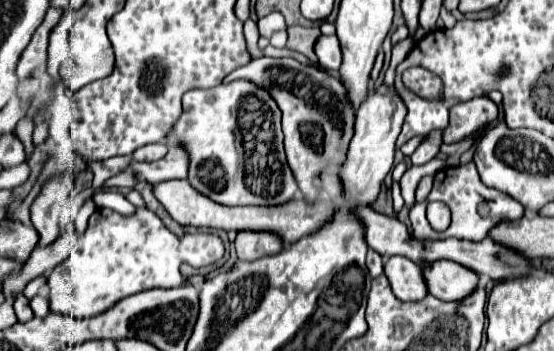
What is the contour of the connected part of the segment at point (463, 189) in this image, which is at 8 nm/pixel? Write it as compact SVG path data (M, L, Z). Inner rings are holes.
M467 162L467 164L461 164L457 168L443 168L435 174L435 182L433 182L433 190L431 194L427 196L425 202L421 204L415 204L411 208L411 226L413 226L413 236L419 238L419 240L441 240L441 238L463 238L463 240L469 240L469 242L479 242L481 238L487 238L491 228L495 228L499 222L513 222L513 220L519 220L523 216L523 206L509 198L507 194L495 190L495 188L489 188L489 186L483 186L481 178L479 178L479 172L475 168L473 162ZM433 200L441 200L449 206L451 210L451 226L445 230L445 232L435 232L427 218L425 218L425 206Z

